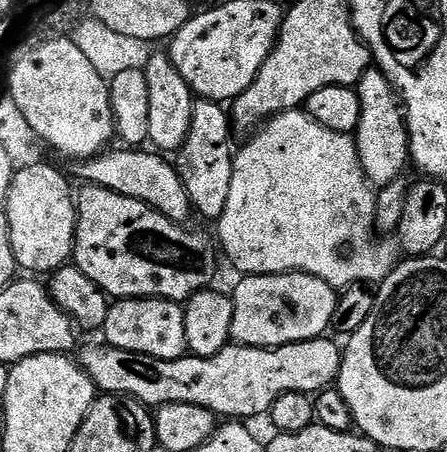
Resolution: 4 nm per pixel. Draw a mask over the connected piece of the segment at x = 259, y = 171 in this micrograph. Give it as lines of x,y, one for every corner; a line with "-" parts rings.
297,108
286,110
283,114
268,119
245,142
248,143
241,150
239,147
232,159
234,176
230,180
230,197
226,199
226,212
222,212
222,216
218,220
220,242
224,245
224,254
226,257
232,258
234,265
240,266
241,271
239,273
244,276
250,274
291,274
293,272
313,274
322,280
326,280
326,284
337,288
383,282
385,276
392,271
394,257
392,258
391,248
383,246
378,240
380,238
375,226
377,191
369,182
368,177
364,175
355,137
351,134
343,134
342,132
334,132
330,128
324,128
322,124
318,124
318,120
314,120
303,109

